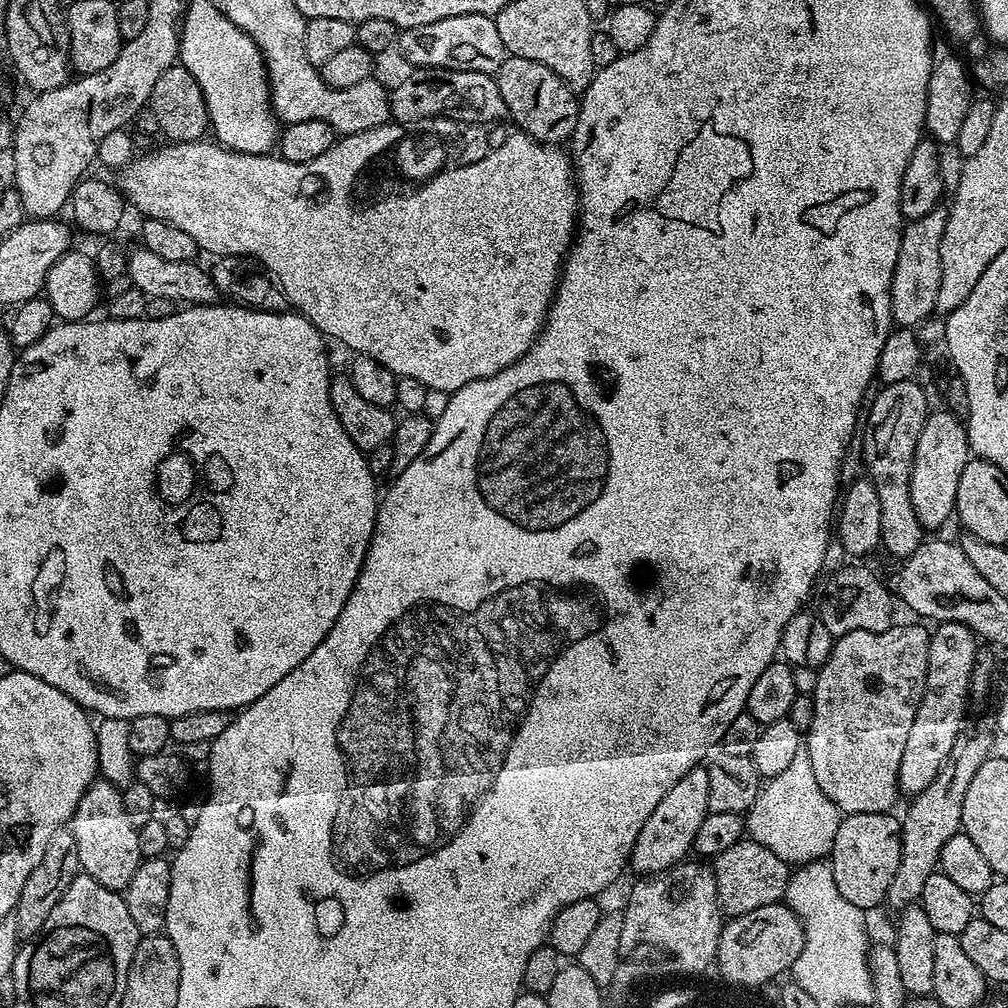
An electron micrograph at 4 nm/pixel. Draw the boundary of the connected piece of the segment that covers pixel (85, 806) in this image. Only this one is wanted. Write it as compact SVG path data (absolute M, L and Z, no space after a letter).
M103 778L93 780L86 794L82 794L82 802L78 802L70 821L83 875L94 878L94 882L102 882L102 886L110 890L123 893L142 859L136 830L134 822L130 822L130 814L126 814L126 806L122 806L121 789Z

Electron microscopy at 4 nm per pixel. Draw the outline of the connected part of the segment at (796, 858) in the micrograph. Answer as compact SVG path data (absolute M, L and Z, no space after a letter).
M801 746L788 769L761 787L754 806L746 814L746 832L766 850L774 850L789 866L799 866L823 860L831 853L841 819L840 809L822 794L822 786L814 778L807 747Z

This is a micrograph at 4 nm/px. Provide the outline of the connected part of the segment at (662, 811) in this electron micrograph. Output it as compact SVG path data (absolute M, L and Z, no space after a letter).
M701 766L690 770L682 777L682 782L654 806L654 814L646 818L646 826L638 830L638 838L632 847L630 868L640 872L641 877L656 876L660 872L670 870L678 863L687 861L693 851L692 843L698 835L698 829L708 817L710 806L710 774L707 767Z

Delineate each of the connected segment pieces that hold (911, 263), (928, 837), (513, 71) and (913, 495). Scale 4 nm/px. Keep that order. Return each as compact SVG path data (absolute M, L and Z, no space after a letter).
M941 206L903 225L892 279L892 319L901 328L915 329L916 324L936 312L938 286L942 282L942 234L946 234L947 217L947 207Z
M984 732L966 740L952 753L934 782L930 782L926 790L911 797L909 804L912 805L909 806L908 813L902 816L900 865L898 874L894 874L894 882L890 882L886 897L887 907L903 910L919 901L922 888L926 886L926 878L937 871L942 846L946 846L946 842L950 842L950 838L961 831L962 802L966 802L966 790L974 779L974 774L978 774L978 766L982 766L982 762L986 762L994 752L992 740Z
M505 55L502 66L494 73L498 86L498 94L502 94L502 102L506 102L507 119L516 123L515 127L534 138L540 144L560 146L571 141L574 130L578 126L580 101L577 93L554 74L542 62L530 62L530 58L518 58Z
M947 410L929 411L922 434L918 434L918 446L914 450L914 462L910 470L910 502L914 502L914 514L918 514L918 522L926 530L940 528L948 519L953 519L958 478L962 478L962 470L968 465L969 459L965 421Z

